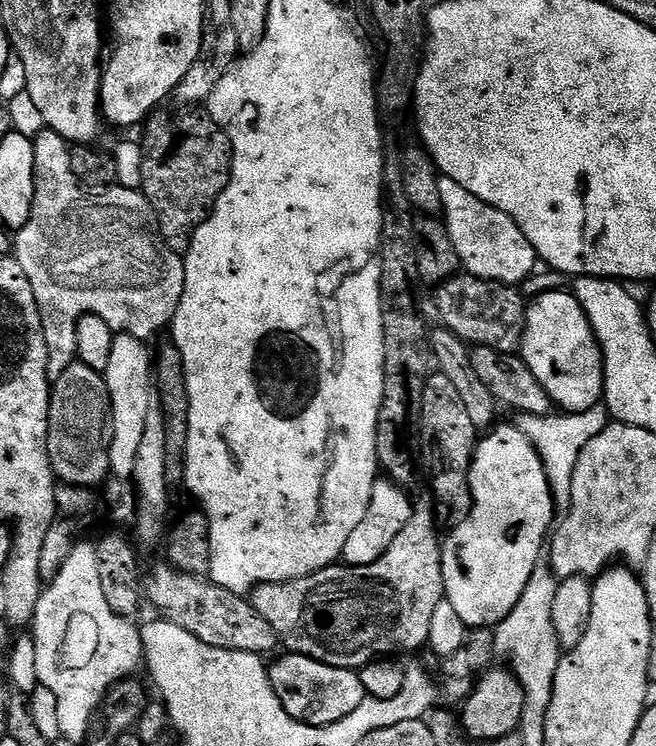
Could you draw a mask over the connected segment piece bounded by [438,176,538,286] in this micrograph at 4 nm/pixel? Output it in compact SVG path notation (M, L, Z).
M448 176L440 177L438 190L442 193L443 222L467 275L499 284L520 286L537 271L538 257L534 246L530 246L526 234L518 230L514 218L502 214L502 210L494 210L494 206L482 202L480 196L474 195L471 188L458 186L458 182Z

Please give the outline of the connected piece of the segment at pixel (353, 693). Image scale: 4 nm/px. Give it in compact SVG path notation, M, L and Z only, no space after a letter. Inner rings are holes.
M284 654L276 665L268 668L268 677L286 714L315 728L338 722L346 718L346 714L354 714L365 697L359 671L326 666L309 656Z

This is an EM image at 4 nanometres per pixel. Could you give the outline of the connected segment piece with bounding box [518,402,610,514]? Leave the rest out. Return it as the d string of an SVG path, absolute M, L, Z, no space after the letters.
M602 402L591 407L590 410L575 414L551 412L546 415L523 414L519 417L518 426L522 430L522 434L526 434L526 438L530 438L534 450L544 463L557 513L563 514L570 510L572 501L570 486L574 482L574 468L578 466L578 455L582 454L582 450L586 450L586 442L590 442L590 438L598 438L598 434L602 434L602 430L607 428L609 423L608 408Z

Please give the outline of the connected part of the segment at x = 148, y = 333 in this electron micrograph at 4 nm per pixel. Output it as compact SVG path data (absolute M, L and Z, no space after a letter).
M43 131L38 134L35 133L32 141L32 145L34 146L34 206L30 210L30 222L26 222L26 226L22 226L15 233L14 259L22 266L22 271L26 274L26 278L34 290L34 298L36 299L36 305L42 318L42 330L46 334L48 375L49 377L55 378L62 374L62 370L66 370L66 366L70 366L76 360L76 323L84 316L102 318L102 322L106 322L106 326L110 326L113 333L133 336L145 342L151 341L150 338L155 332L160 332L163 328L165 331L171 325L174 314L182 302L182 290L186 282L186 274L184 273L184 261L181 253L172 251L164 237L160 235L156 222L156 213L152 211L152 204L144 197L143 191L135 188L116 186L111 190L101 191L95 197L97 200L87 200L86 197L88 196L82 191L74 174L71 173L69 141L61 138L54 131Z

